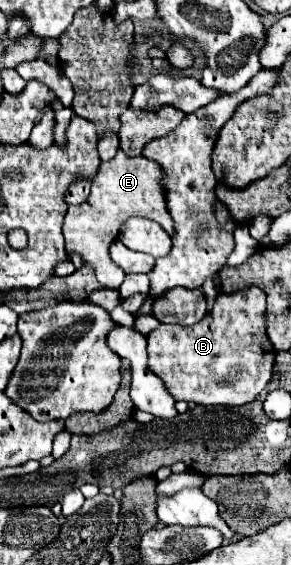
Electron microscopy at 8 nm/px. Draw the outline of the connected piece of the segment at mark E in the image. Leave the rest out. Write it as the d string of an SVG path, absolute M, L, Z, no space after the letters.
M118 149L114 159L98 165L90 197L82 205L68 207L68 213L62 225L66 251L68 253L74 251L84 259L84 263L94 265L98 281L110 289L118 289L124 281L124 271L110 259L108 249L116 239L120 225L126 219L140 215L162 225L166 233L170 233L172 229L172 221L170 221L170 215L166 213L166 205L162 205L158 177L162 177L158 173L158 165L154 165L152 161L146 161L144 157L130 157L122 149Z

